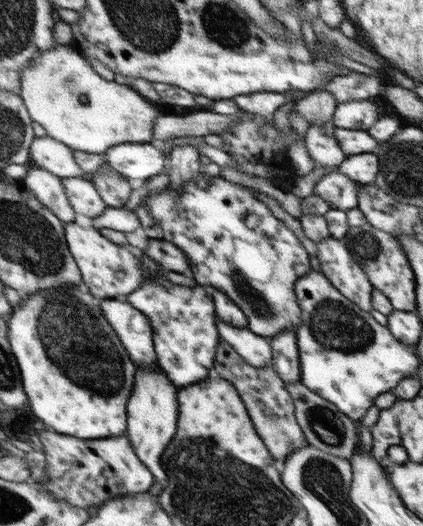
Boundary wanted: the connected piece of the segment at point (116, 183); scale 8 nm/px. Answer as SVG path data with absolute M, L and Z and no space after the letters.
M103 164L92 176L92 182L98 182L98 190L102 190L102 198L110 202L110 206L122 207L130 198L130 184L125 176L121 176L117 170Z

